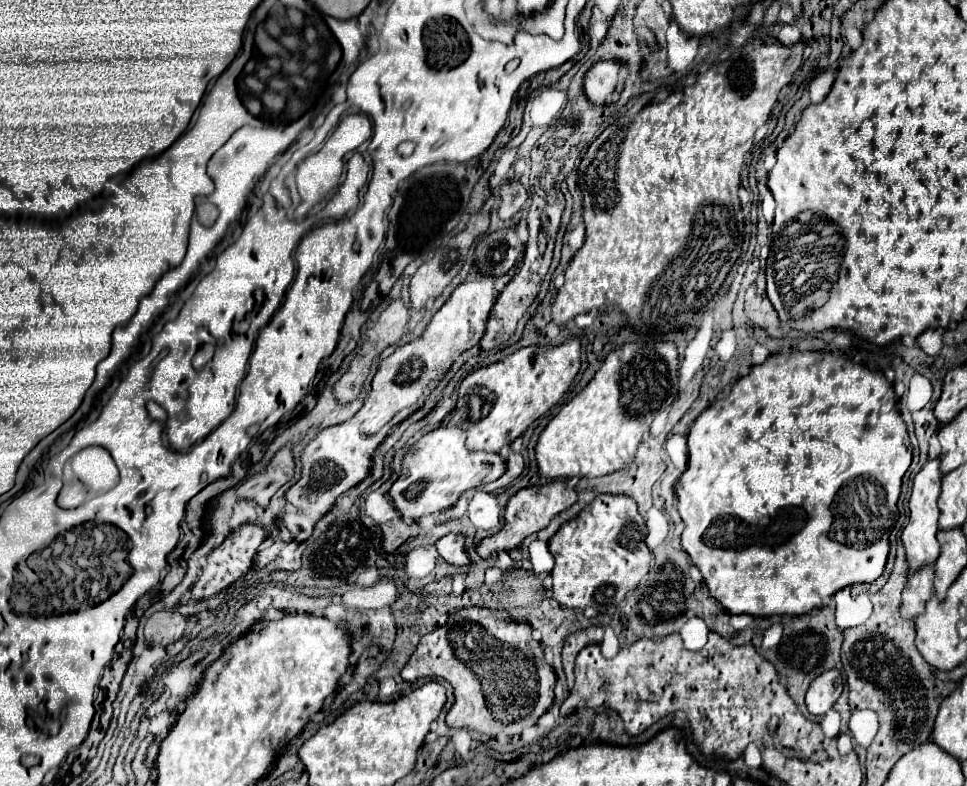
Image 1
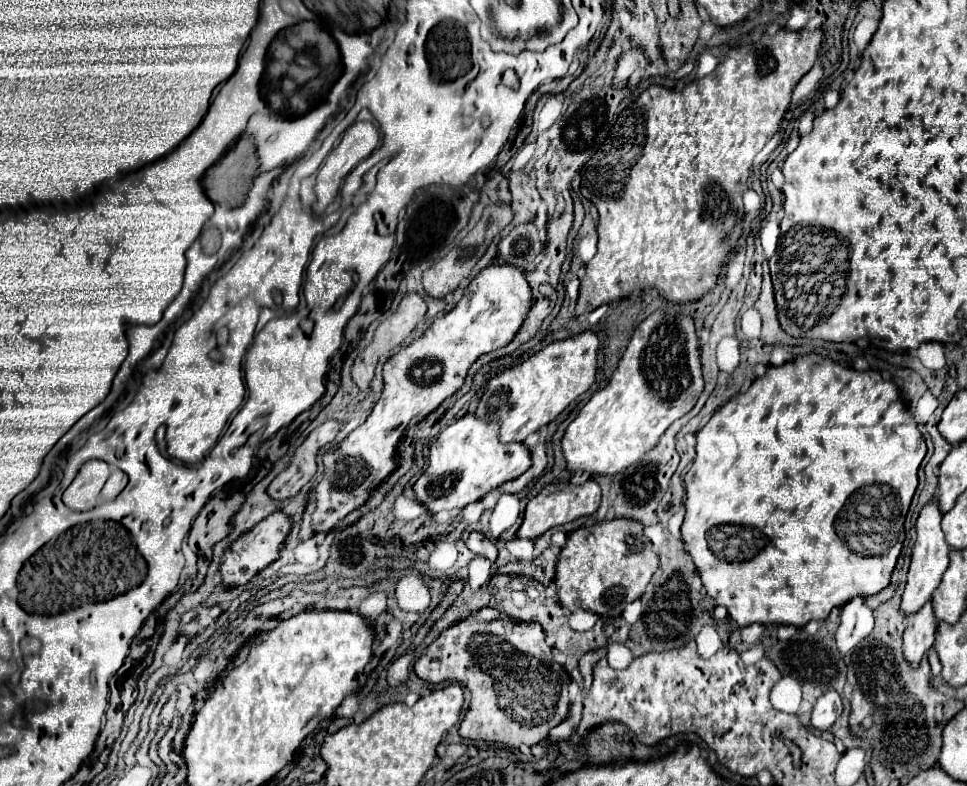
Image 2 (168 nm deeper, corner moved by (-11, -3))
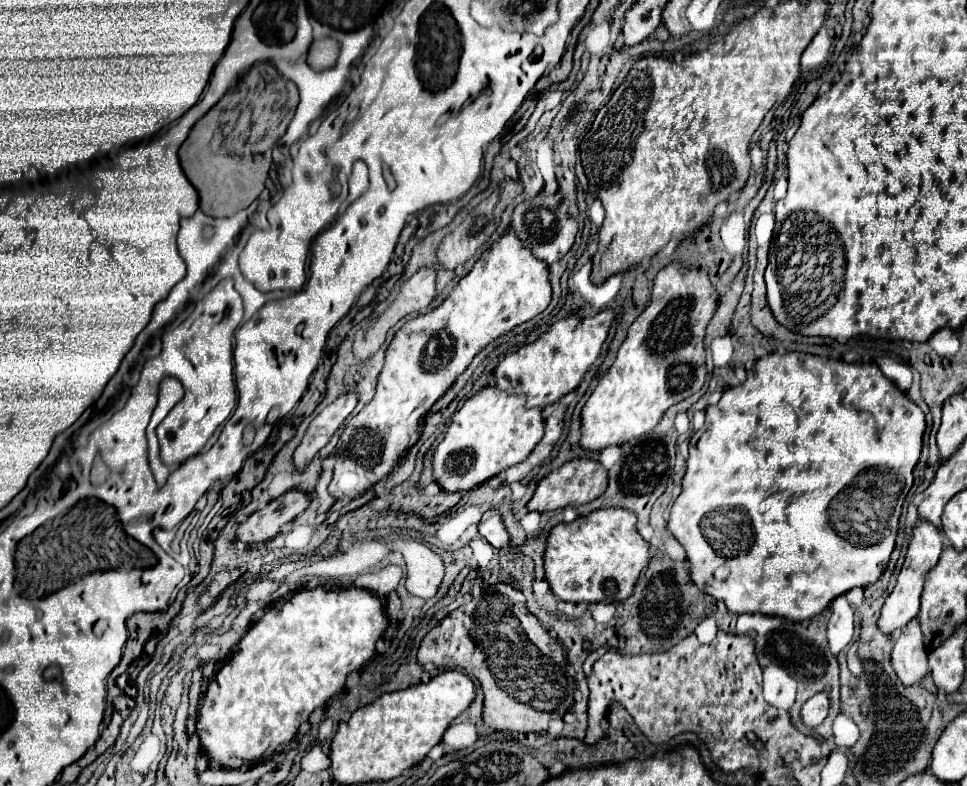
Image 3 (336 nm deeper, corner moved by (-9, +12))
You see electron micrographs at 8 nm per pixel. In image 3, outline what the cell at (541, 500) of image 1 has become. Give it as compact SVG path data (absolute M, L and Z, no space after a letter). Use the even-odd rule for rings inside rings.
M588 458L570 460L538 482L536 492L534 492L532 500L528 502L528 510L530 512L550 512L550 510L566 508L566 506L580 506L580 504L586 504L586 502L598 498L600 492L606 490L606 486L608 486L606 470L598 462L588 460Z

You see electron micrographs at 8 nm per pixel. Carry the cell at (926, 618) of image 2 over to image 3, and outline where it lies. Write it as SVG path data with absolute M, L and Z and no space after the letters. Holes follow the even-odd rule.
M912 618L900 632L898 640L892 648L892 666L902 680L902 684L910 686L916 682L922 682L924 674L928 672L928 652L924 648L920 622L918 618Z

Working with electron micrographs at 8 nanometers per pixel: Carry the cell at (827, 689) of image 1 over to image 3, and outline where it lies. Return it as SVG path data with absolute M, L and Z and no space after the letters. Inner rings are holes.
M818 692L814 694L804 706L802 706L802 720L806 726L818 726L826 714L828 714L828 706L830 706L830 698L826 692Z

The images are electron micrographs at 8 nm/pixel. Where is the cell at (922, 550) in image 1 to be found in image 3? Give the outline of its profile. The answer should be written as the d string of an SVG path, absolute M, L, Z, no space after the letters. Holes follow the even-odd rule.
M918 520L916 526L914 526L914 532L912 532L912 540L910 540L910 546L908 546L908 552L906 552L904 566L898 574L898 582L896 582L892 594L886 598L886 602L882 606L878 626L884 634L894 634L898 628L906 626L908 620L912 620L918 614L920 596L922 596L922 588L924 588L924 578L938 564L942 548L944 548L944 532L928 520Z

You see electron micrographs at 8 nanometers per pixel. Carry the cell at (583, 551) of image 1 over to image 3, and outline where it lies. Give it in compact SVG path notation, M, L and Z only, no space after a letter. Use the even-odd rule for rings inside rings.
M604 508L588 516L578 516L572 524L558 524L552 528L548 536L546 554L544 554L544 570L546 570L546 580L552 592L564 602L618 604L632 594L632 588L640 572L646 568L648 560L650 560L648 542L636 530L636 514L624 508Z

